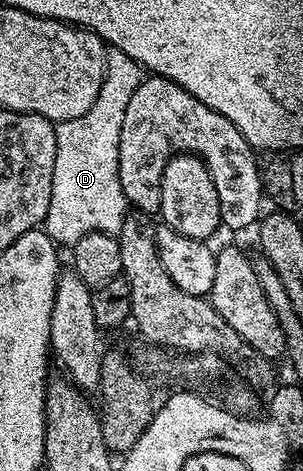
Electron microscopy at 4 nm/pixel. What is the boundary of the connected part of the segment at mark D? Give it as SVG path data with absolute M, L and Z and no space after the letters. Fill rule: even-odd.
M109 49L108 67L102 80L102 88L94 104L84 116L74 120L55 123L58 152L54 156L54 180L52 181L52 199L48 214L44 217L43 229L50 235L53 242L61 247L71 248L82 236L90 232L102 232L113 236L119 235L122 224L129 211L129 204L122 192L122 180L118 180L118 140L122 136L122 119L126 117L126 108L130 105L130 96L138 92L144 83L146 71L133 58L126 56L126 52Z

